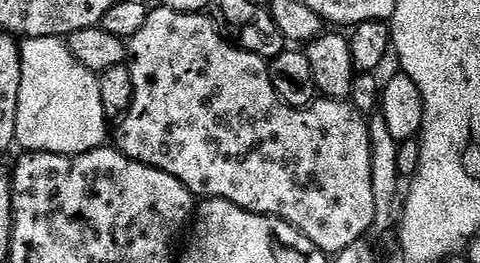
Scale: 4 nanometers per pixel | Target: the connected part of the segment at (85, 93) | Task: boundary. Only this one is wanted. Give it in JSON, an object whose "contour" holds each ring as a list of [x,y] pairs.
{"contour":[[[56,36],[26,39],[21,44],[16,143],[22,144],[26,153],[50,152],[78,156],[106,143],[105,123],[107,117],[103,110],[103,98],[99,98],[98,73],[80,64],[64,39]]]}

